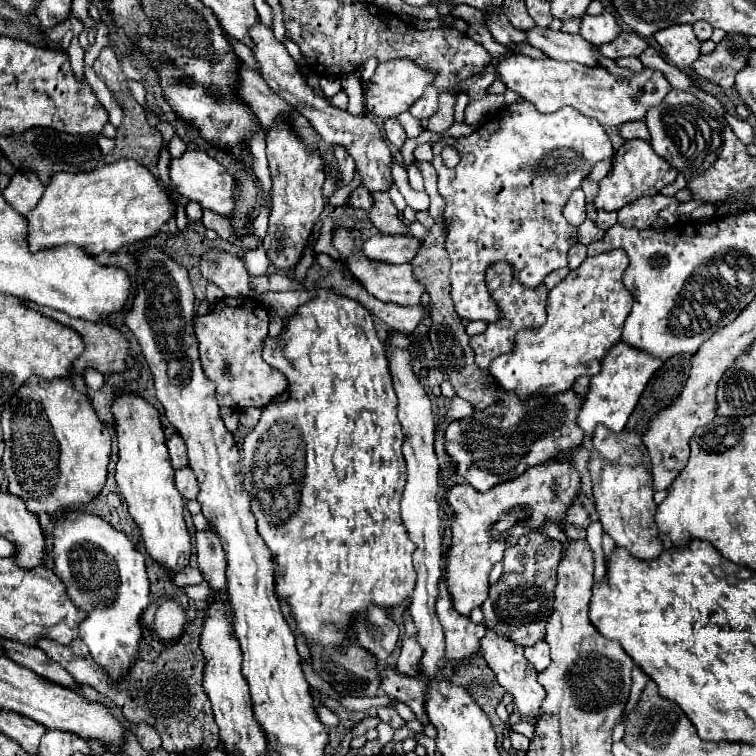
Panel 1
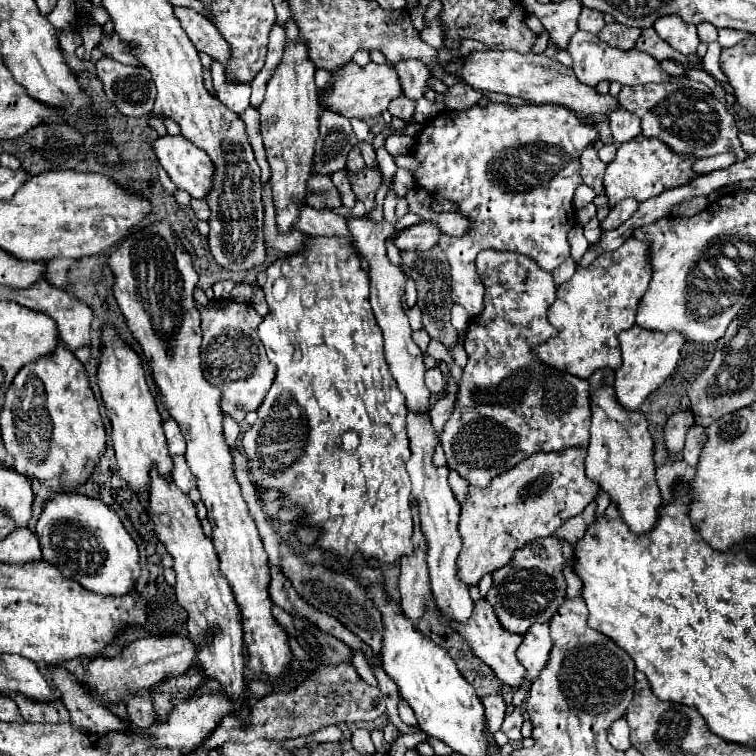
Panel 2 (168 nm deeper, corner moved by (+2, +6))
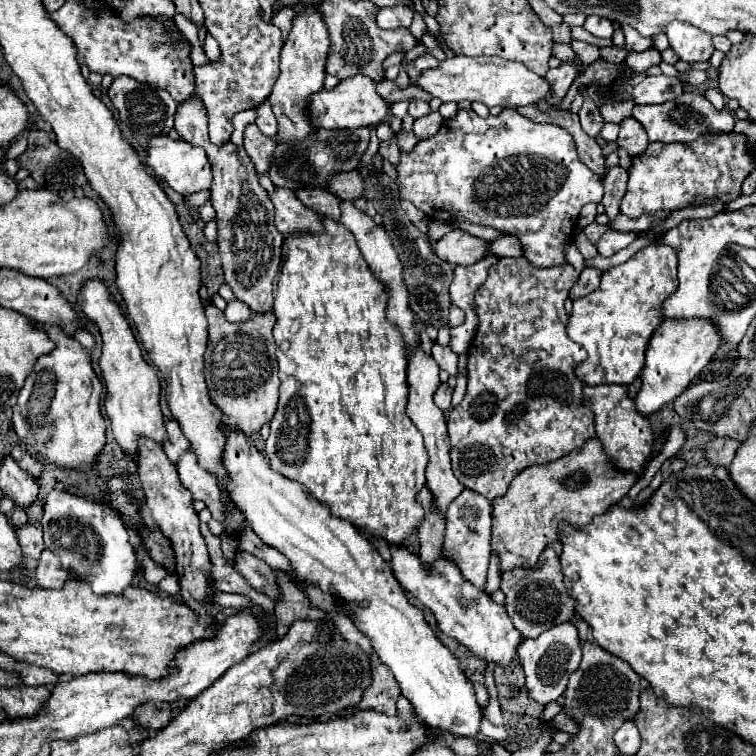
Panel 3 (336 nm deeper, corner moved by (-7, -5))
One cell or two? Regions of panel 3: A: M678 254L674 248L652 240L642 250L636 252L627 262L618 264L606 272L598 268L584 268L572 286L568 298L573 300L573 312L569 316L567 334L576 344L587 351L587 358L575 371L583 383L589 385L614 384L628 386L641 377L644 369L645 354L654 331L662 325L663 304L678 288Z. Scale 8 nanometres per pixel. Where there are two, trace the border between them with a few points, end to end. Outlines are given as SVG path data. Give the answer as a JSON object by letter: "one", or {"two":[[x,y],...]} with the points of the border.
{"A":{"two":[[602,272],[597,286],[589,294],[574,301]]}}

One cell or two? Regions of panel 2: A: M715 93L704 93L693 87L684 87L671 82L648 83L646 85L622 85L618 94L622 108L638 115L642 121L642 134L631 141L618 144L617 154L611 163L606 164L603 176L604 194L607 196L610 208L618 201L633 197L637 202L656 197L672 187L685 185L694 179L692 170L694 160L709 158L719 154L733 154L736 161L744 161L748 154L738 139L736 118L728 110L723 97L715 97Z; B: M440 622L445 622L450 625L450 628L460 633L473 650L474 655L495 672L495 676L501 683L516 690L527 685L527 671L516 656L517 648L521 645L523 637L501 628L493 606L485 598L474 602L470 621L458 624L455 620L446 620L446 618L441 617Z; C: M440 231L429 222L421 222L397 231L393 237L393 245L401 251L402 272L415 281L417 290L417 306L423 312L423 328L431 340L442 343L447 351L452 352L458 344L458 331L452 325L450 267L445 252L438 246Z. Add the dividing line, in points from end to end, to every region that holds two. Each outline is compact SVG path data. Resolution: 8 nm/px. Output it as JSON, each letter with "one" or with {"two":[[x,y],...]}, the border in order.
{"A":{"two":[[641,134],[646,137],[662,140],[674,152],[689,155],[693,160]]},"B":"one","C":{"two":[[437,246],[434,245],[424,250],[407,249],[401,252]]}}

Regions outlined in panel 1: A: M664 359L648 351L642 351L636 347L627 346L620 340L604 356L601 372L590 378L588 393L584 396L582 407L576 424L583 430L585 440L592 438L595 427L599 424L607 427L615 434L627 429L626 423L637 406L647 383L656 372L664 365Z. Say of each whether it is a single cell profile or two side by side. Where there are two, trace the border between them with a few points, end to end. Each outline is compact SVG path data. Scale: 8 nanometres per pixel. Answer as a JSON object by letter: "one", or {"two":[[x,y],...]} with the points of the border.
{"A":"one"}

